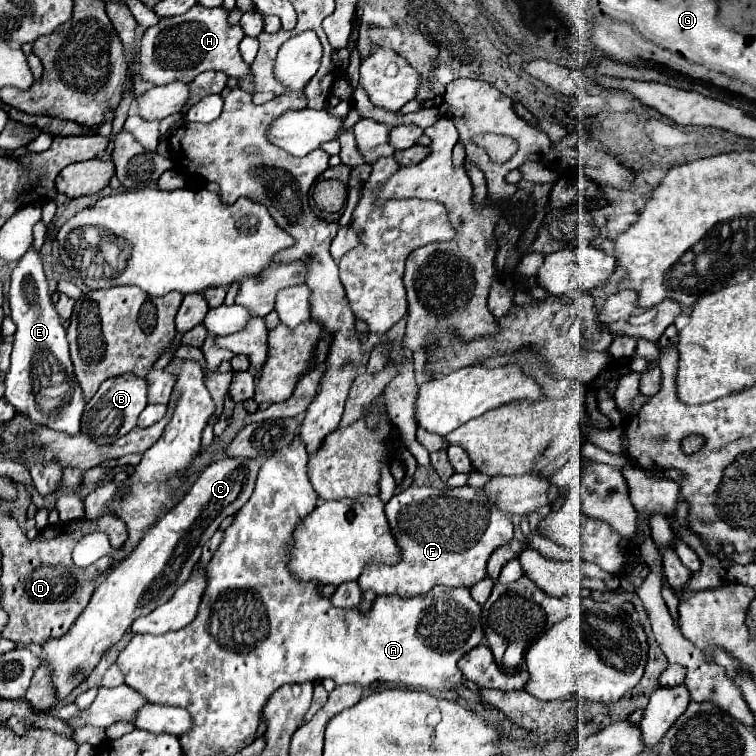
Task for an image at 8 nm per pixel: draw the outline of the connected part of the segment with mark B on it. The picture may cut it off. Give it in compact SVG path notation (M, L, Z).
M126 373L126 375L106 379L96 391L96 395L86 403L86 409L82 415L82 431L86 431L86 435L94 439L94 443L98 445L114 443L136 425L138 415L146 407L146 395L148 395L146 377L136 377L132 373Z

